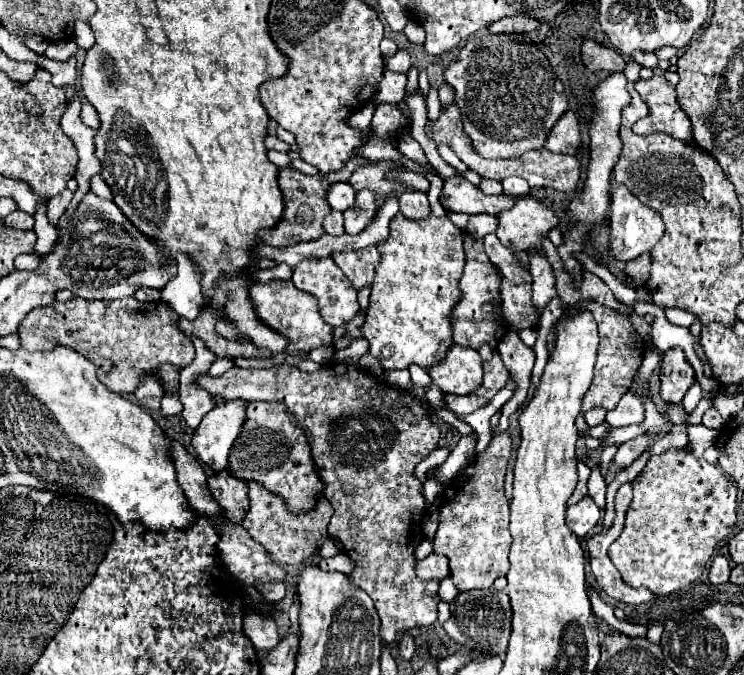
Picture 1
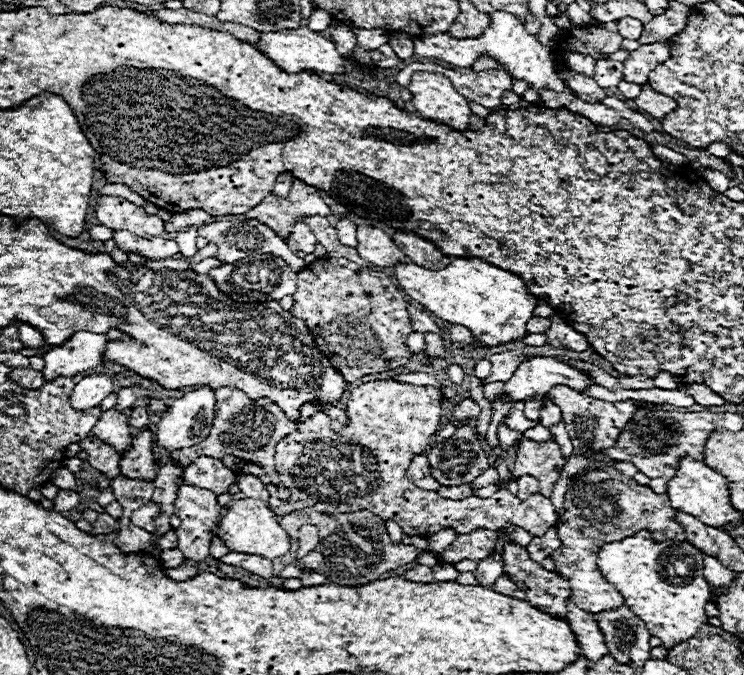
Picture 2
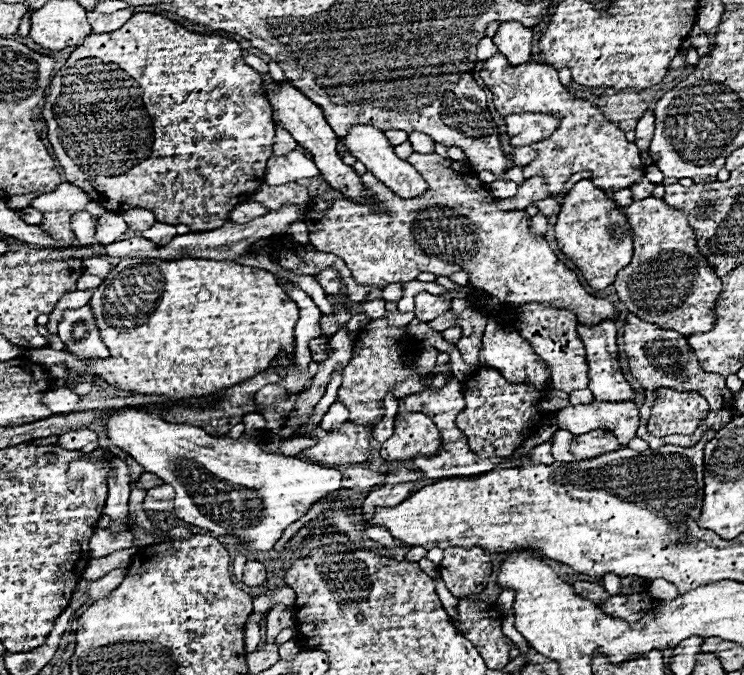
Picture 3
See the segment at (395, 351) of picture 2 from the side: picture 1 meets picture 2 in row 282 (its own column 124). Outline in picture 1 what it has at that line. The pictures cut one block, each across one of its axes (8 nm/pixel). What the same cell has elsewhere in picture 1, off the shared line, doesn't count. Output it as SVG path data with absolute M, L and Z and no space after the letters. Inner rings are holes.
M72 296L68 302L52 302L50 306L34 308L20 324L18 338L20 346L30 352L40 350L52 350L58 346L68 346L76 352L80 352L84 358L88 358L96 366L98 380L108 386L108 390L116 394L132 394L142 376L154 376L162 364L172 364L178 370L188 366L194 360L194 346L184 332L178 328L180 316L162 300L160 302L140 302L134 296L122 298L122 300L84 300Z

